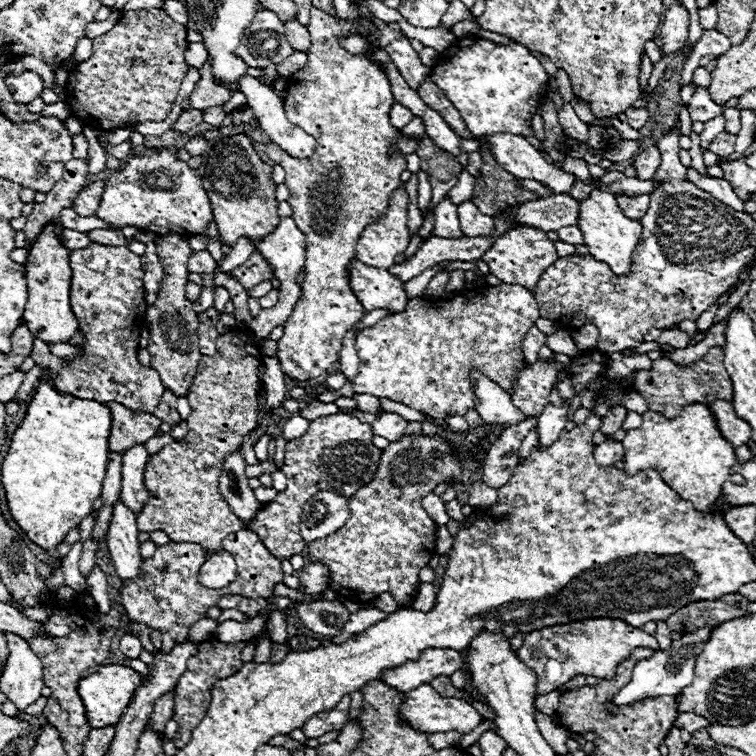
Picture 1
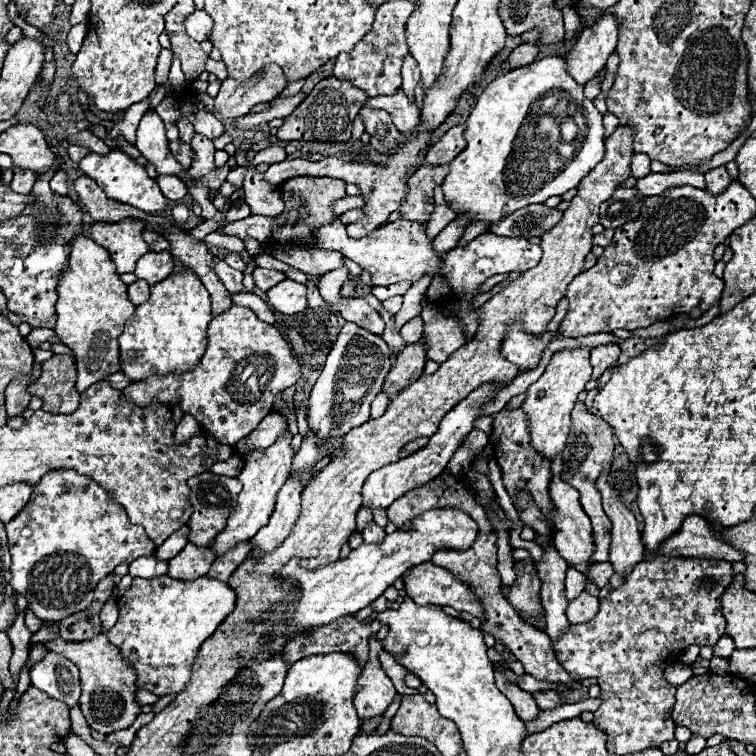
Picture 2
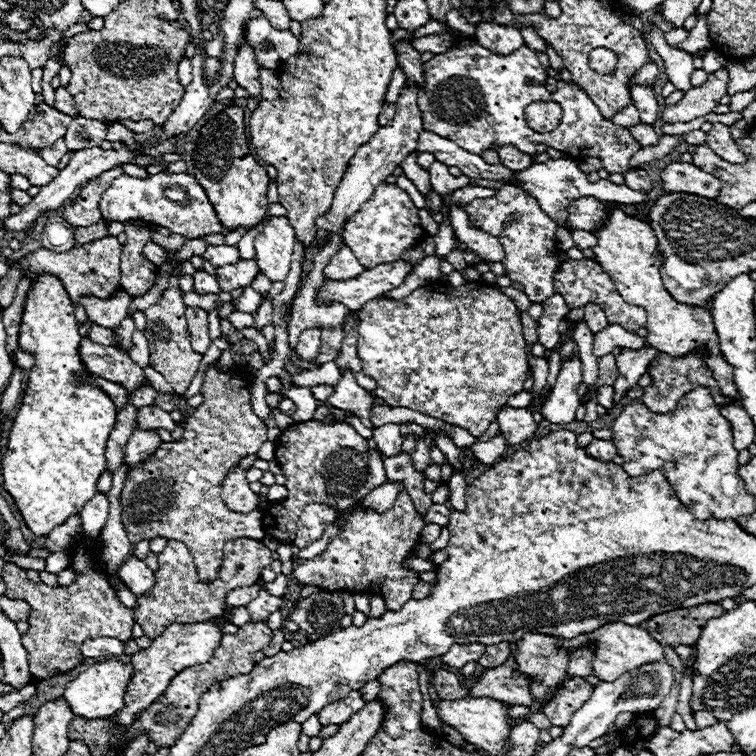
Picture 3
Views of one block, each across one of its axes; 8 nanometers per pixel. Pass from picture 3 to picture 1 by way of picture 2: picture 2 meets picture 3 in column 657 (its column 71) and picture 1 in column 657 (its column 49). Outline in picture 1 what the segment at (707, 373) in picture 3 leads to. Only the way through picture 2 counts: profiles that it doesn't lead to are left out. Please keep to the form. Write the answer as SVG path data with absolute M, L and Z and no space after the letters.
M720 346L710 348L710 352L700 362L686 368L676 365L663 355L652 362L651 370L634 372L634 378L632 378L632 384L628 384L628 390L642 394L650 410L660 412L662 416L670 419L679 416L682 408L688 404L695 402L708 404L719 399L732 401L733 398L732 380L724 368L724 350Z

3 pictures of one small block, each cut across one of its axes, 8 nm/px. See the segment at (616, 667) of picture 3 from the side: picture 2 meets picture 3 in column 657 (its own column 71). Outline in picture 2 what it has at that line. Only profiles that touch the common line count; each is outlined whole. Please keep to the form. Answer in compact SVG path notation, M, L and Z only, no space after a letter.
M104 634L84 640L84 642L70 642L64 638L54 638L46 644L48 650L64 654L70 662L80 668L80 682L82 682L82 696L80 708L84 718L88 720L90 728L110 734L116 730L124 730L132 726L136 716L140 714L140 706L136 704L136 676L128 662L124 662L120 650L108 642Z

